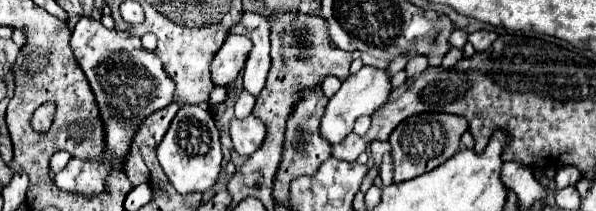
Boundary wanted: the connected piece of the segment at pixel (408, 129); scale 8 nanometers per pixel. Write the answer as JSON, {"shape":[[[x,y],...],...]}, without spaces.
{"shape":[[[424,112],[418,116],[410,116],[400,122],[390,134],[392,146],[392,162],[394,162],[394,182],[404,182],[434,170],[444,164],[460,150],[460,136],[468,130],[468,122],[462,116],[444,114],[444,112]]]}

